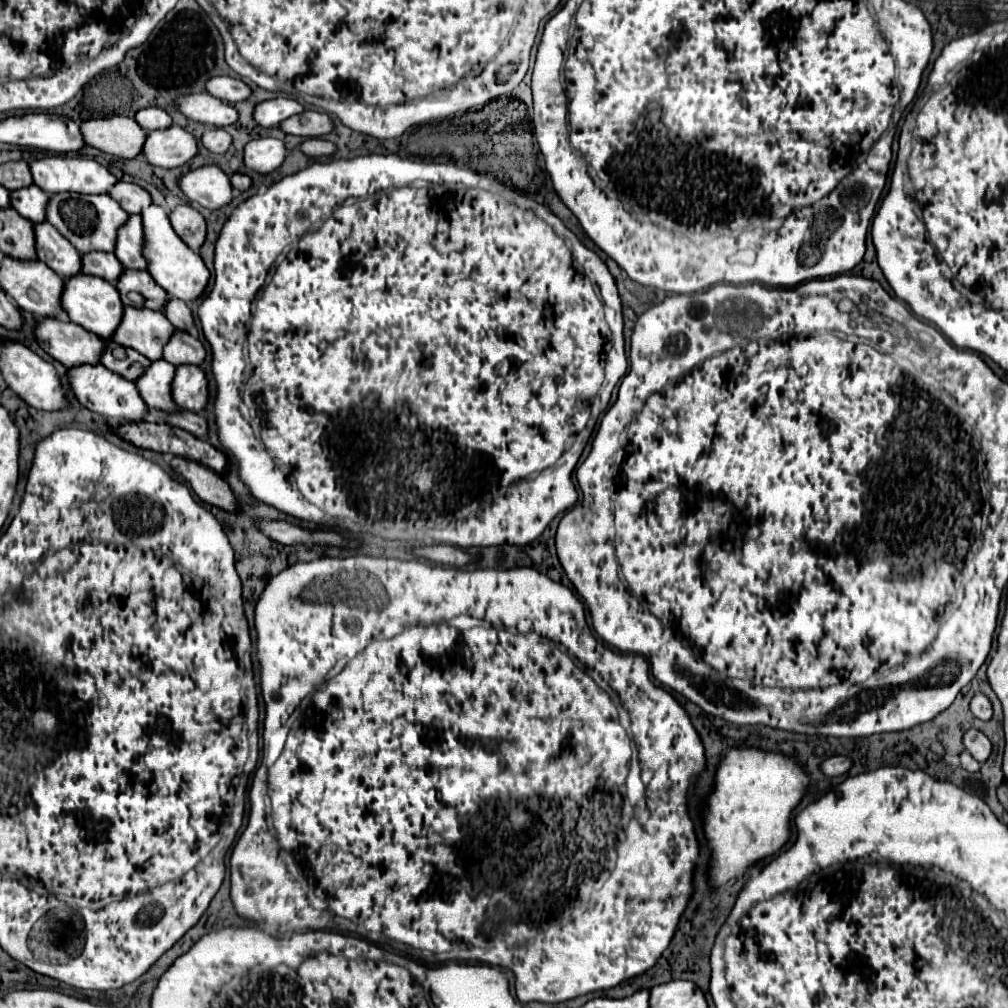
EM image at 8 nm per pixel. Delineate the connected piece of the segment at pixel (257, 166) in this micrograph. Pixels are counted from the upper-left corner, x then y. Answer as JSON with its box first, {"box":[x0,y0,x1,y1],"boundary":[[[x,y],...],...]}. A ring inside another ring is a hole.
{"box":[244,139,286,173],"boundary":[[[254,139],[244,147],[244,165],[256,173],[272,173],[282,165],[286,147],[280,139]]]}

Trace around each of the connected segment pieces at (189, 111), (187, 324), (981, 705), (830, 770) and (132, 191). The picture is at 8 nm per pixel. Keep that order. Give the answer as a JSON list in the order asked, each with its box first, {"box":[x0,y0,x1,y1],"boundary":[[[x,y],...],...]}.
[{"box":[176,93,238,127],"boundary":[[[188,93],[188,97],[178,97],[176,107],[184,117],[212,127],[226,127],[238,119],[234,107],[210,93]]]},{"box":[164,295,194,331],"boundary":[[[168,295],[168,305],[164,305],[164,315],[168,317],[168,321],[176,329],[188,331],[194,325],[194,319],[192,319],[192,313],[190,313],[188,305],[184,301],[176,299],[176,297],[170,297],[170,295]]]},{"box":[970,693,992,721],"boundary":[[[976,693],[972,699],[970,699],[970,711],[978,717],[978,719],[984,719],[988,721],[992,717],[992,705],[988,701],[986,695],[982,693]]]},{"box":[820,755,852,777],"boundary":[[[834,755],[830,759],[826,759],[822,765],[820,765],[820,771],[826,775],[826,777],[838,777],[842,773],[846,773],[850,769],[852,761],[844,755]]]},{"box":[108,181,152,213],"boundary":[[[118,181],[110,191],[108,195],[120,203],[120,207],[126,211],[126,213],[140,213],[142,207],[150,205],[152,199],[148,195],[146,189],[142,189],[140,185],[136,183],[126,183],[126,181]]]}]

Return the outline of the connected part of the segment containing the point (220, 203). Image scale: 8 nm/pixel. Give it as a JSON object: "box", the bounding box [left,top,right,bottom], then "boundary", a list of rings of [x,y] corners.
{"box":[178,165,232,209],"boundary":[[[204,165],[184,173],[178,179],[182,193],[206,209],[220,209],[232,199],[228,175],[216,165]]]}

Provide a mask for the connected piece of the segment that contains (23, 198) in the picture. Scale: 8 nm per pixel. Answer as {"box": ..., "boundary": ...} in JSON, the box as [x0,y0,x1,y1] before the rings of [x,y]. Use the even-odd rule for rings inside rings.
{"box":[10,185,48,223],"boundary":[[[28,185],[28,189],[16,189],[16,193],[10,193],[10,205],[32,223],[44,221],[46,201],[48,193],[44,193],[36,185]]]}

